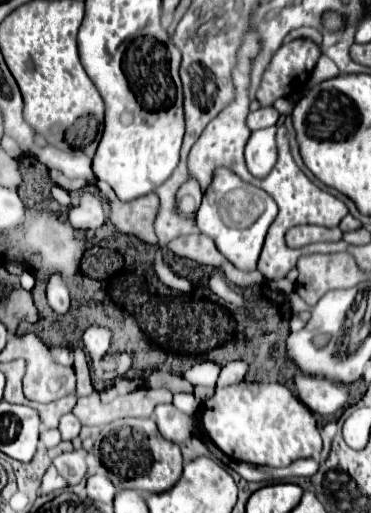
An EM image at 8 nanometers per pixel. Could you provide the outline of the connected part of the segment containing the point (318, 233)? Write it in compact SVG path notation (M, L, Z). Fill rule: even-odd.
M294 226L286 232L286 244L290 248L302 248L314 242L338 242L342 240L340 228L324 228L324 226Z

